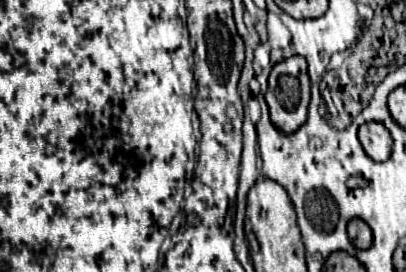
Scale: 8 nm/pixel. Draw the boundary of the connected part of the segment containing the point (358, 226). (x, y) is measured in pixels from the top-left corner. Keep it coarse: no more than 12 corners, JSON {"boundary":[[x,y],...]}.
{"boundary":[[362,219],[348,223],[348,235],[356,249],[372,245],[372,229]]}

